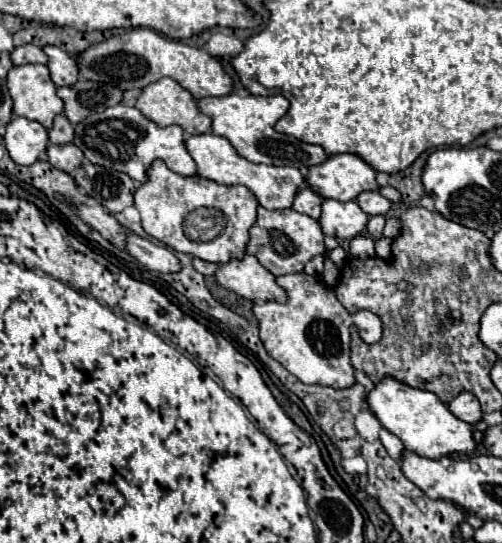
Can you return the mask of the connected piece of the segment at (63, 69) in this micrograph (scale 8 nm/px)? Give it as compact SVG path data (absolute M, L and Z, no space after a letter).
M47 45L43 47L43 53L47 55L47 67L51 73L51 81L55 83L55 87L63 87L63 85L73 85L77 81L77 71L79 67L75 65L75 59L61 51L59 47Z

